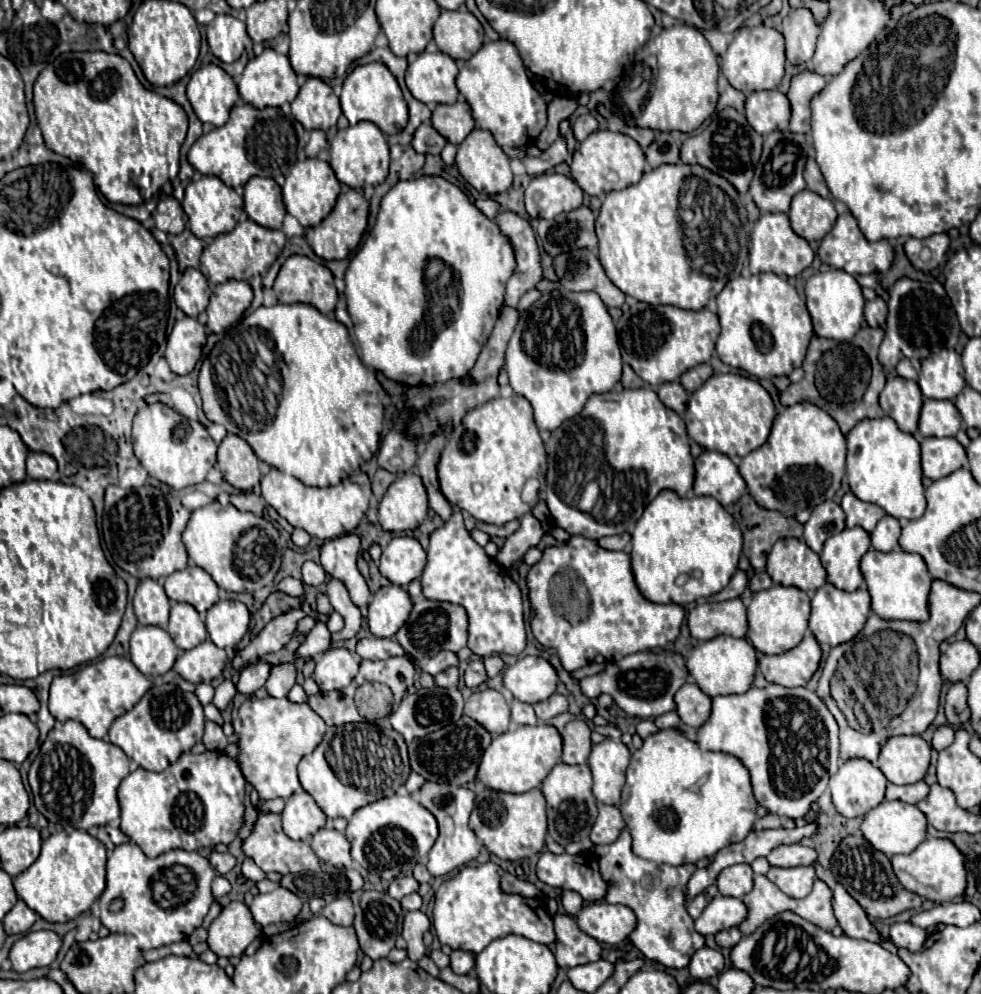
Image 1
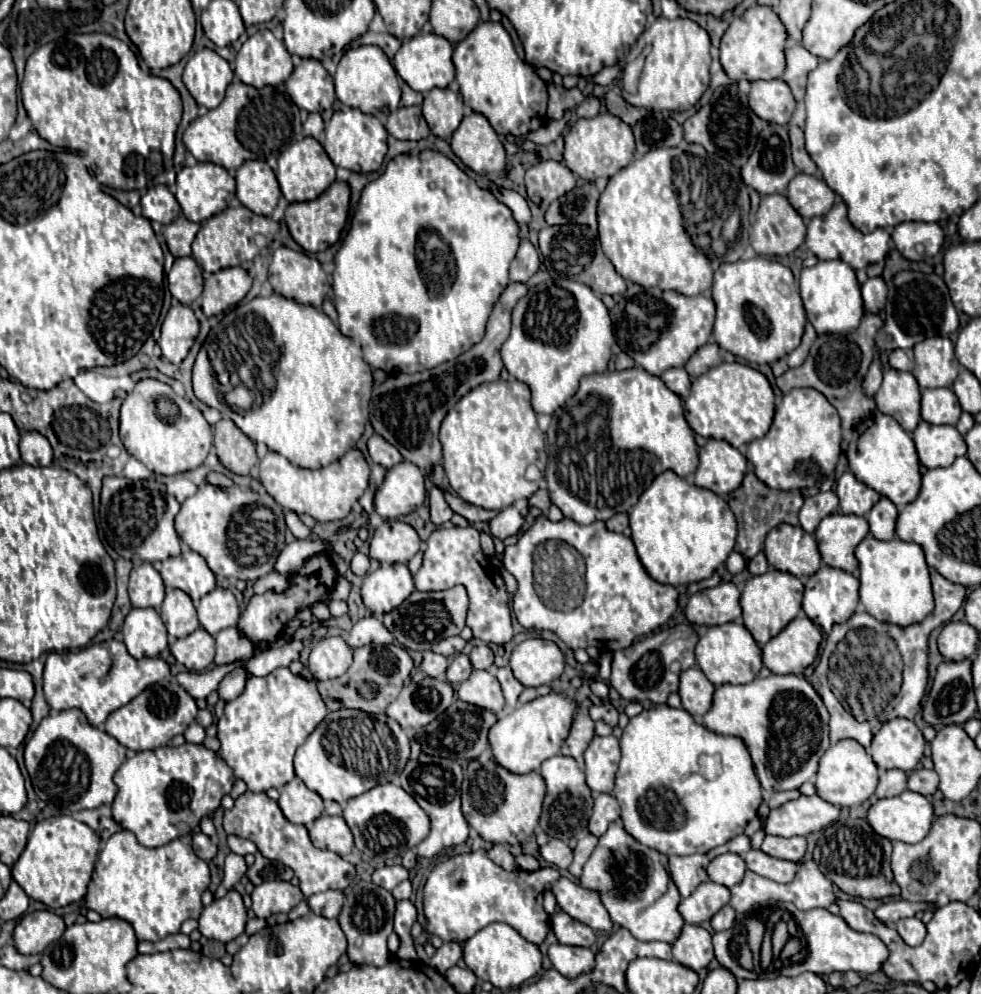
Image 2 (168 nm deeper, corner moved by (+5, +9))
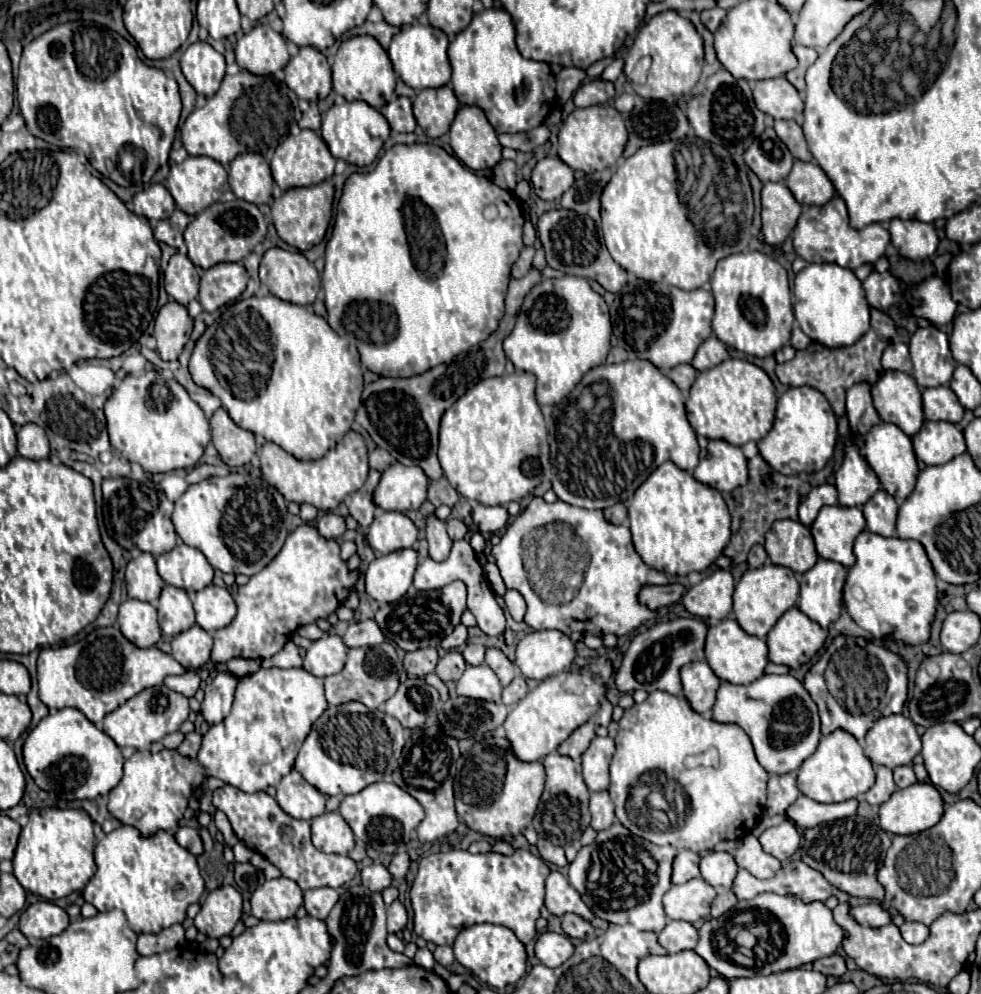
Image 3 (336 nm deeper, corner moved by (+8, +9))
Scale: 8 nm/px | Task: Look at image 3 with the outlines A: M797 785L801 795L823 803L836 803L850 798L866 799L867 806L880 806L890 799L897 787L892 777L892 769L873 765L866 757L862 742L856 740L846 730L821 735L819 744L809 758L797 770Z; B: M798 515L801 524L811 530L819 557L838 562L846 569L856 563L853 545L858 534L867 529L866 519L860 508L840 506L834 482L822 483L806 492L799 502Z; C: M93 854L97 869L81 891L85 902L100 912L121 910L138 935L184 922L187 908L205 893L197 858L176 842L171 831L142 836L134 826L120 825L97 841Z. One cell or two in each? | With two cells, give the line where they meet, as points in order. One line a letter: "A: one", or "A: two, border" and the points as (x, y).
A: two, border (874, 766), (873, 783), (862, 797)
B: two, border (838, 503), (825, 505), (809, 527)
C: one

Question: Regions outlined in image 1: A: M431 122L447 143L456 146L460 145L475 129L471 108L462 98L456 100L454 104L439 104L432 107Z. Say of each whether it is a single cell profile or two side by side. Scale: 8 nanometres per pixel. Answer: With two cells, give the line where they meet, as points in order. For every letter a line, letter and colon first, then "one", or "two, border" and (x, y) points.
A: one

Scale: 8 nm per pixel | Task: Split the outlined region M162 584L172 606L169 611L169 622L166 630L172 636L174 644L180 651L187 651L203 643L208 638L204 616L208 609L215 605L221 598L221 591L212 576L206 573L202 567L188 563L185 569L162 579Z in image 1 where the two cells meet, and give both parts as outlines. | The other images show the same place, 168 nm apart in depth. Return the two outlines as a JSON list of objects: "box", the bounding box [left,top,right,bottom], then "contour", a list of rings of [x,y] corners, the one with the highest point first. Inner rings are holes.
[{"box":[162,563,221,617],"contour":[[[188,563],[185,569],[162,579],[162,584],[171,603],[188,603],[202,617],[221,598],[221,591],[212,576],[202,567]]]},{"box":[166,603,208,651],"contour":[[[172,603],[166,630],[180,651],[192,649],[208,638],[204,617],[188,603]]]}]

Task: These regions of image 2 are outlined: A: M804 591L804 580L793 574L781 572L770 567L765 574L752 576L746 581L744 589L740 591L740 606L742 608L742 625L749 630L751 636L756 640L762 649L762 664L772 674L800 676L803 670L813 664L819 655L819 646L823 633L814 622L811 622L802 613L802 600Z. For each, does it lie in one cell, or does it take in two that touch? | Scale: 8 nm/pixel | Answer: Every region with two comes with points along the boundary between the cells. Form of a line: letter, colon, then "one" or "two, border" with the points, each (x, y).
A: two, border (801, 613), (781, 630), (761, 646)

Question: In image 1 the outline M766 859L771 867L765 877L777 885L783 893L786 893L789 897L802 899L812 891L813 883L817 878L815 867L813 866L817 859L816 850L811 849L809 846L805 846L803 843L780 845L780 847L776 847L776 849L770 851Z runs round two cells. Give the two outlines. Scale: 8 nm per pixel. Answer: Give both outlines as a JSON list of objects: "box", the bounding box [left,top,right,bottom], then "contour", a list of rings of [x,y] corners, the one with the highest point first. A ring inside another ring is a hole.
[{"box":[766,843,817,867],"contour":[[[803,843],[780,845],[766,856],[768,863],[775,867],[798,867],[813,865],[817,859],[816,850]]]},{"box":[765,865,816,899],"contour":[[[813,865],[798,867],[771,866],[765,875],[772,883],[777,885],[789,897],[802,899],[812,891],[816,872]]]}]

